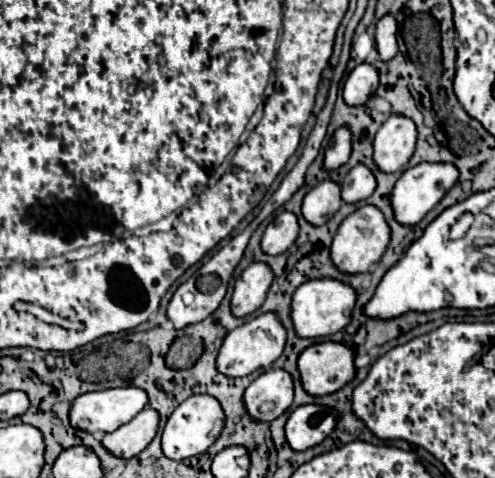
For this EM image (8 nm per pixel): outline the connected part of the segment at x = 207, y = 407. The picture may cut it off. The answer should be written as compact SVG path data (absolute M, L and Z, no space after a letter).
M206 394L190 396L168 418L166 428L162 432L162 452L170 460L184 460L184 458L204 454L218 440L222 428L224 428L224 412L218 400Z

